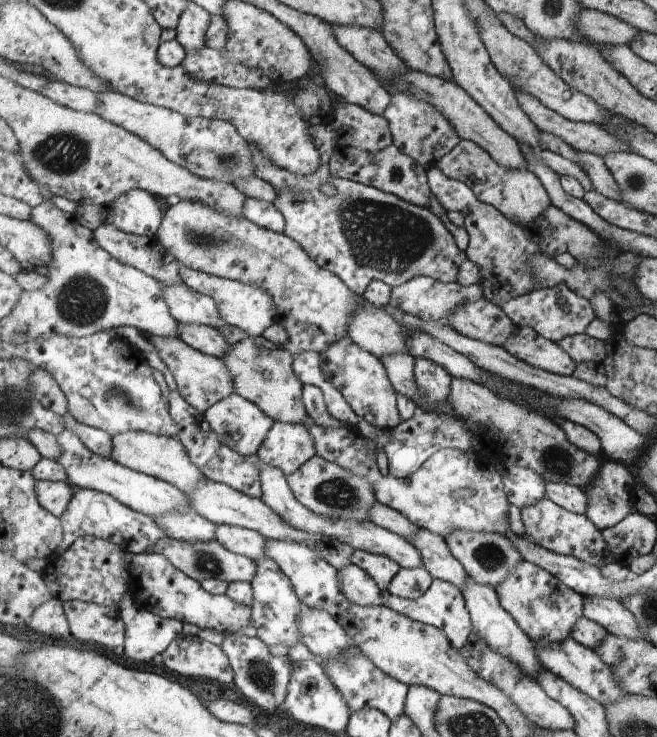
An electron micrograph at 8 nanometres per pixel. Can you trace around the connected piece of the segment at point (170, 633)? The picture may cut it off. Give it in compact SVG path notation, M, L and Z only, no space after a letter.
M130 590L119 606L126 626L126 656L139 662L153 661L182 634L179 620L164 619L135 604Z

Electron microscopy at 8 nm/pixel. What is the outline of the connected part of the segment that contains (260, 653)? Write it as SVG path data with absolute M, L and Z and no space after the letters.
M226 634L221 644L229 656L234 671L236 691L248 702L253 702L267 712L282 709L288 694L294 664L286 656L277 657L271 654L269 646L261 638Z

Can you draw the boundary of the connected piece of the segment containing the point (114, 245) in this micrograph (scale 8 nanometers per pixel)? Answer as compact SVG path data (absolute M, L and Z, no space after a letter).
M103 222L95 231L98 244L122 264L133 266L150 275L164 285L182 283L182 275L177 261L156 237L123 231L118 225Z

